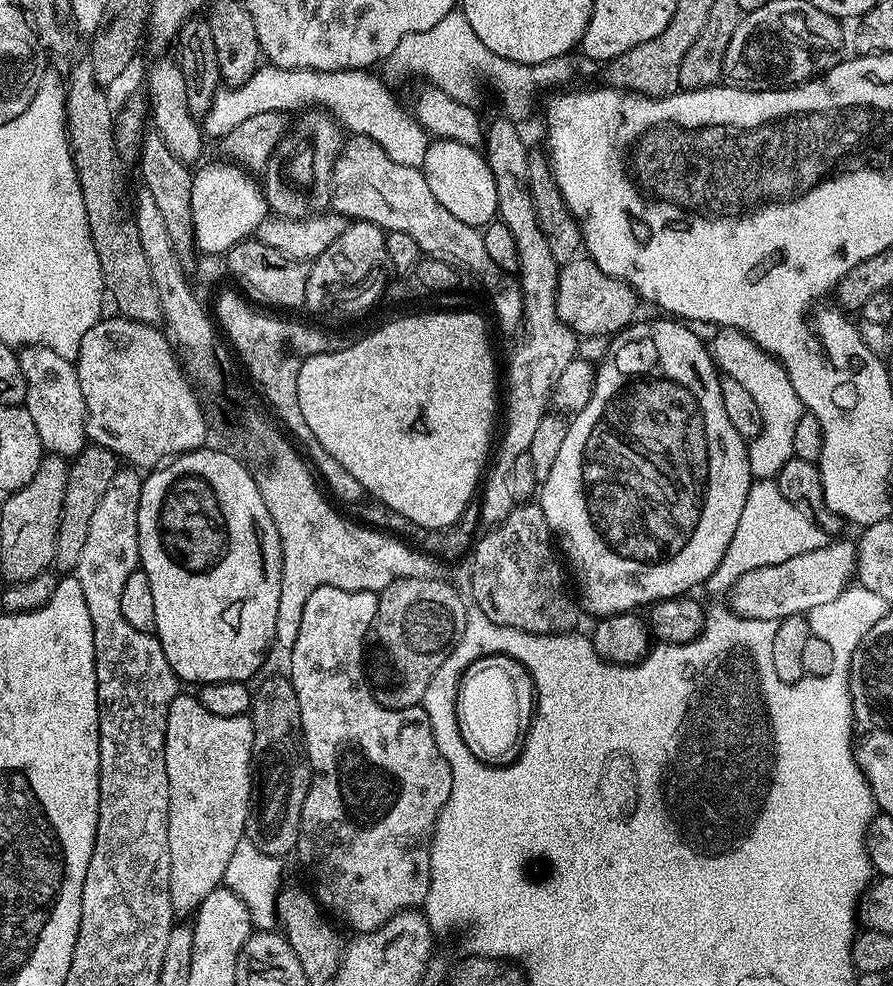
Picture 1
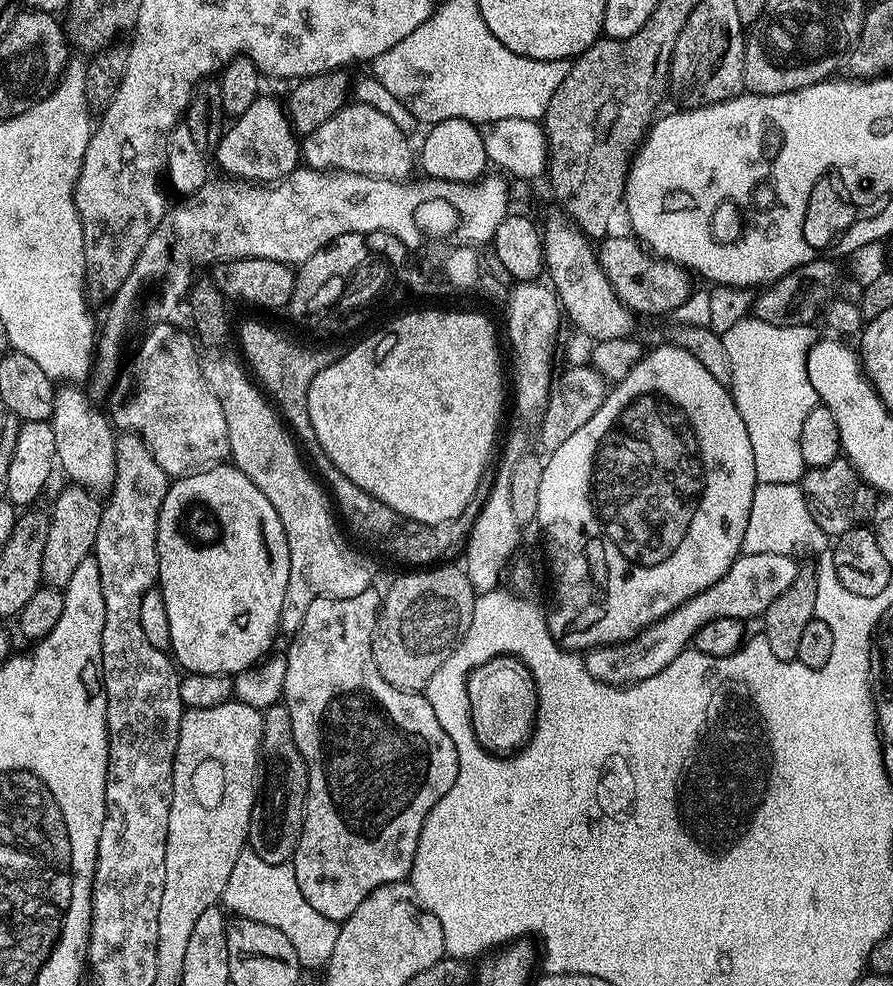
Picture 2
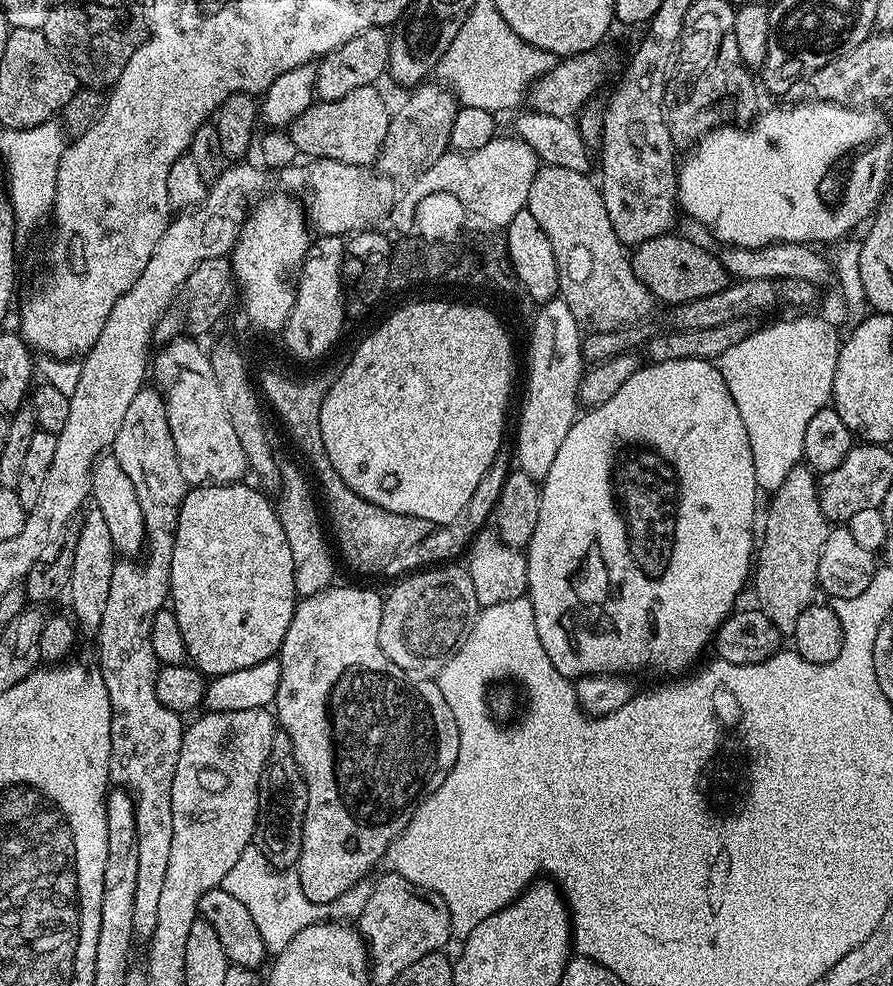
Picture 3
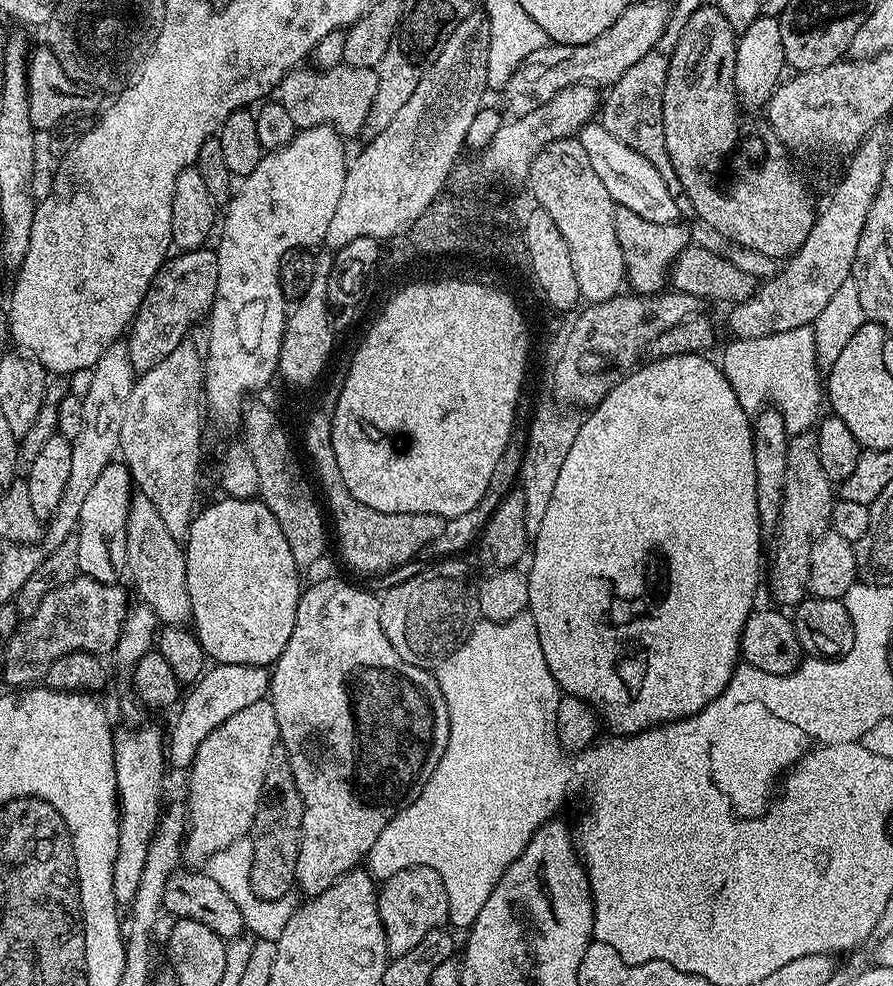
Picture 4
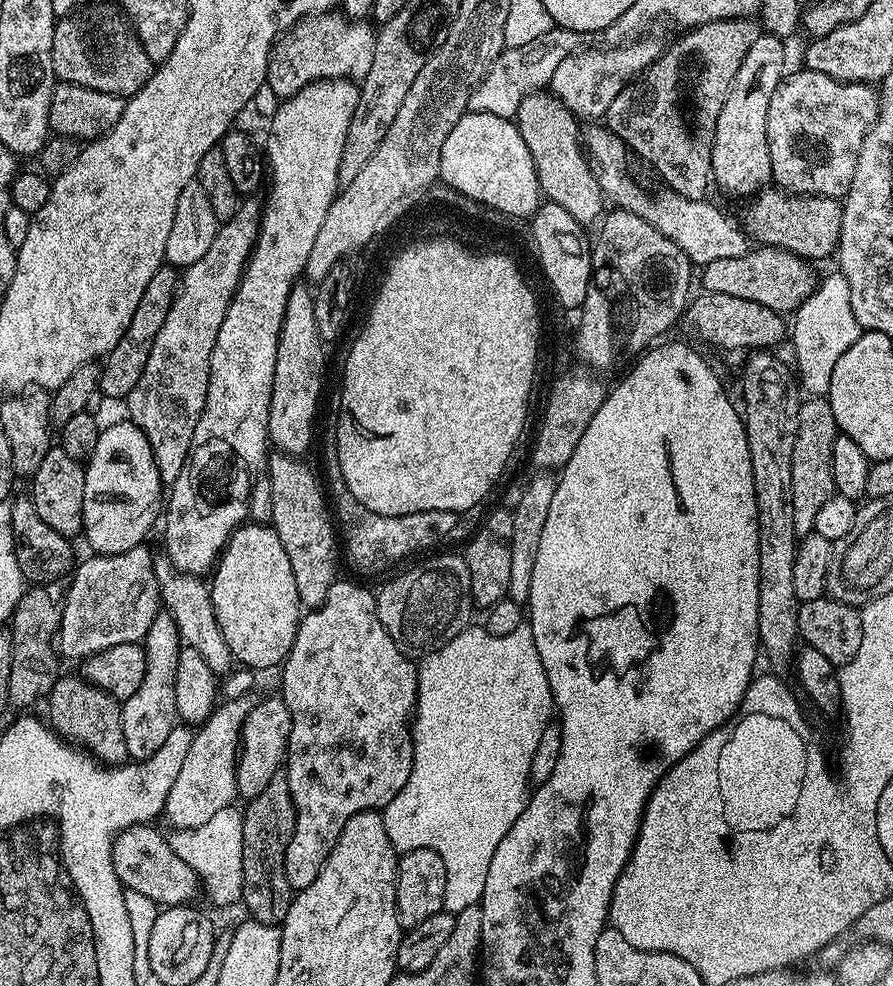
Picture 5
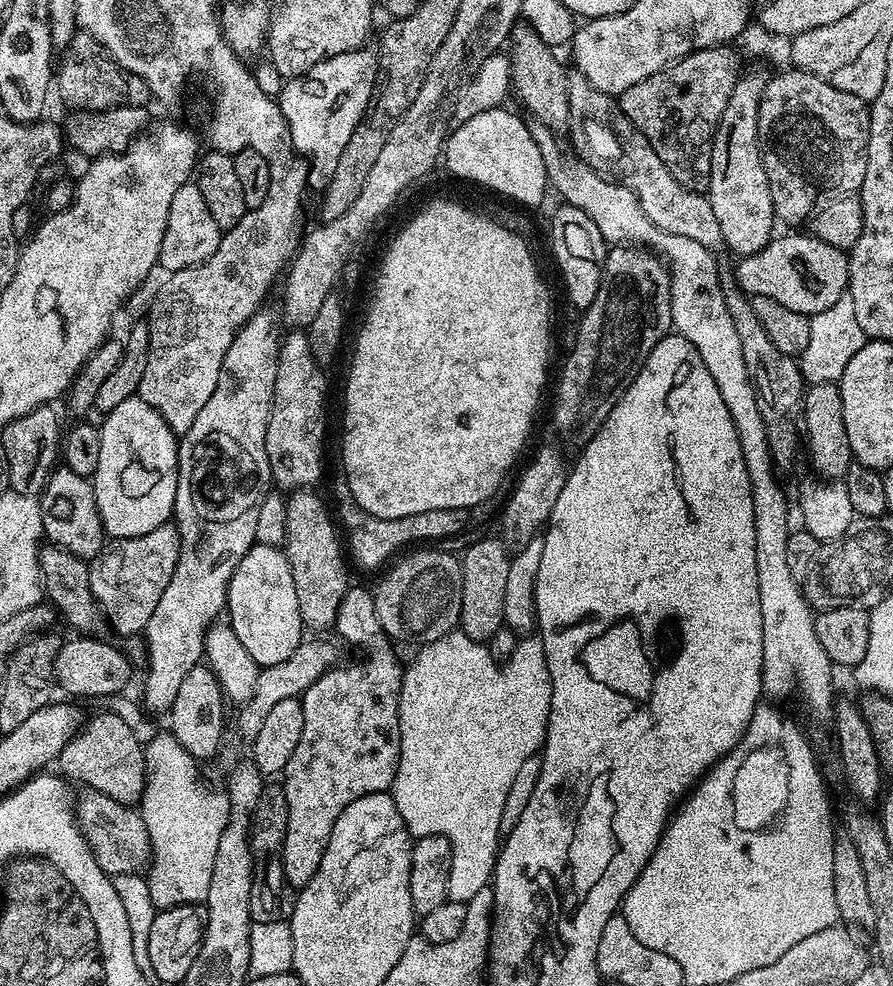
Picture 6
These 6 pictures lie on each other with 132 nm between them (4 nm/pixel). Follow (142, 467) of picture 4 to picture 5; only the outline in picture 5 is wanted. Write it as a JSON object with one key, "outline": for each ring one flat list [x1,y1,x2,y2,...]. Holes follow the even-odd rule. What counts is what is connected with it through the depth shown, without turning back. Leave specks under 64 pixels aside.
{"outline":[[252,202,241,203,234,218,217,227,210,250,206,250,198,262,183,269,170,314,166,314,166,322,162,322,162,330,158,330,154,338,150,358,146,358,146,370,142,370,138,386,126,397,127,419,148,435,158,474,168,486,182,474,182,466,188,461,194,426,198,426,198,418,206,406,210,354,214,354,222,318,226,318,226,310,230,310,230,302,240,285,240,275,248,265,256,235,260,233,261,205,248,203]]}

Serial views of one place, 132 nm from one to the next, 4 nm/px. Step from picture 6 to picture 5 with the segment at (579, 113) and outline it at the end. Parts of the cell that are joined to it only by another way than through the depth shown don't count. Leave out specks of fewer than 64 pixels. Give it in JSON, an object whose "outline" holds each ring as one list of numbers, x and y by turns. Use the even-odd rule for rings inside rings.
{"outline":[[592,122,583,127,581,143,592,173,605,197,615,206,638,214,662,234,678,244,693,265,703,266,719,259,738,258,750,250,750,240,741,227,736,227,708,200,694,200,666,188,652,194,638,186,628,174,629,151,607,125]]}

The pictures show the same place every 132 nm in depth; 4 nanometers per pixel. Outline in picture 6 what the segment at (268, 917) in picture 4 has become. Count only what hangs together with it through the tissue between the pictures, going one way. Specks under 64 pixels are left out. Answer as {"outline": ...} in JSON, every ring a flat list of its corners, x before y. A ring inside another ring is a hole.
{"outline":[[171,731,160,732,152,741,143,745,144,794,138,801,140,817,146,822,146,830,152,843,152,858,146,872,150,898,157,909,176,908,180,904,199,905,210,894,210,876,214,874,214,858,218,854,218,838,226,830,226,822,232,807,223,791,211,792,200,781,198,762,174,738]]}

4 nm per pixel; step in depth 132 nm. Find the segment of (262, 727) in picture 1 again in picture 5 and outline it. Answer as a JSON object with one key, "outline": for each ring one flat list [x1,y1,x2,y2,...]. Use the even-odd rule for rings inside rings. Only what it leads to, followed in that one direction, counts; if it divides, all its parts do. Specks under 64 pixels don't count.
{"outline":[[287,771,276,772,274,778,270,778,270,783,262,789,262,794,247,801,246,807,242,812,244,818,242,822,242,890,240,891,242,908,248,911,247,915,253,920,279,926,284,923,294,895,290,882,286,882,286,870,284,869,286,846,294,834,294,826,296,825,296,807,294,806,294,798,290,794]]}

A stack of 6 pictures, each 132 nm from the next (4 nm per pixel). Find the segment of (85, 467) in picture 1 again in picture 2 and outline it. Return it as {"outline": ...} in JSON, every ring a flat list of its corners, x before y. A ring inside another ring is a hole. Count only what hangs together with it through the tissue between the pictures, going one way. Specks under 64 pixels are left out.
{"outline":[[69,483,56,496,52,512,48,516,48,533,42,550,42,570,40,579,49,588,63,590,78,570,83,560,93,555,98,538,98,522,102,518,102,504,93,493,79,484]]}

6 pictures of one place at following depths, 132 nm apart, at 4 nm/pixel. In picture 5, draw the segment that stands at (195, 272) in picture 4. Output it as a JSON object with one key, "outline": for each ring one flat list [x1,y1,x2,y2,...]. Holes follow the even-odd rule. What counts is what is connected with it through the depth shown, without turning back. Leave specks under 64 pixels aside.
{"outline":[[162,266,154,274,154,278,150,278,150,283,146,285,146,291,142,293,142,299,138,302,138,310,134,310,134,318,130,318,130,326,126,326,122,338,118,338,118,346,114,346,114,350,110,350,100,364,98,392,101,397,104,395,109,396,112,400,123,401,130,394,130,390,134,390,134,386,138,386,138,378,142,378,142,370,146,370,146,358,150,358,154,338,158,334,158,330,162,330,162,322,166,322,166,314,170,314,170,306,176,297,177,287,178,272,171,266]]}

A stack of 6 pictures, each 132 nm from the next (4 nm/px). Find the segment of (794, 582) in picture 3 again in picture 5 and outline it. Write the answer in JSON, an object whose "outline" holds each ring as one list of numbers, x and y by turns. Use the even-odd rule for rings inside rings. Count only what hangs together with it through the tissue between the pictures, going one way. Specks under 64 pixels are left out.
{"outline":[[822,396,801,399,798,410,798,438,794,438,794,458,792,460,792,480,794,482,794,530,797,537,803,538,814,529,814,518,818,518,818,510,831,500,836,487,834,474,830,466,830,457,834,454,834,442,838,435,834,410,830,410,830,402]]}

